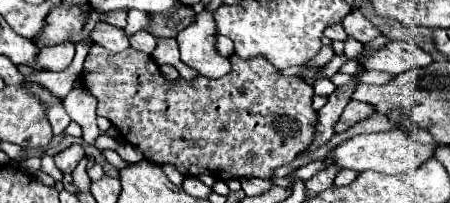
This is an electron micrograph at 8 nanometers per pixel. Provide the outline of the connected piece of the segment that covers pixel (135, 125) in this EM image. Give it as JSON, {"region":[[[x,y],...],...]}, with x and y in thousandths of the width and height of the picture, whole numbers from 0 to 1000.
{"region":[[[209,222],[191,281],[182,350],[187,438],[218,488],[218,567],[249,596],[249,616],[276,665],[280,704],[320,754],[320,783],[347,813],[382,803],[404,862],[484,862],[484,882],[538,882],[578,872],[600,882],[609,833],[636,813],[658,764],[693,714],[702,655],[707,557],[693,537],[698,438],[667,379],[631,379],[591,291],[524,291],[511,271],[516,350],[493,389],[458,389],[440,369],[427,399],[396,389],[373,399],[356,360],[351,320],[329,271],[280,241],[271,261],[244,261]]]}

